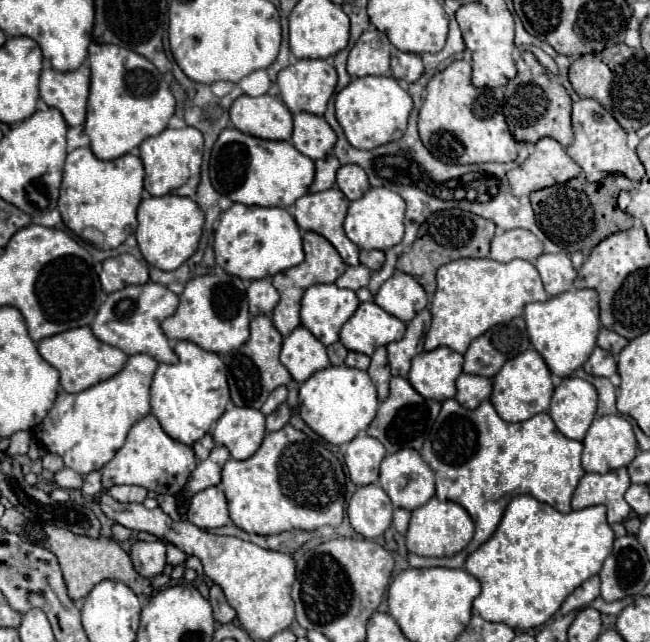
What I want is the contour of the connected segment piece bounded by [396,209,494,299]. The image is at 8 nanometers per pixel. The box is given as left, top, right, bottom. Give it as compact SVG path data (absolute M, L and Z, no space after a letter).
M462 209L438 211L438 213L432 213L426 219L426 223L420 227L418 239L414 241L410 251L406 251L402 257L398 257L396 269L412 275L426 289L428 297L432 299L432 295L436 291L438 267L446 265L448 261L462 259L462 257L488 257L492 237L494 237L494 223L484 217L478 217L478 215L474 215L470 211L462 211Z

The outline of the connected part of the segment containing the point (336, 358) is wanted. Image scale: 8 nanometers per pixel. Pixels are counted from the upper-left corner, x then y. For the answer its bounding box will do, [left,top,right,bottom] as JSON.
[328,341,348,365]

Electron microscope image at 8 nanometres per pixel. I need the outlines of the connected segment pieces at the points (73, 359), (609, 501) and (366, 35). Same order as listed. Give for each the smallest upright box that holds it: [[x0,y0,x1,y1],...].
[[38,327,128,393],[572,469,630,523],[348,29,392,77]]

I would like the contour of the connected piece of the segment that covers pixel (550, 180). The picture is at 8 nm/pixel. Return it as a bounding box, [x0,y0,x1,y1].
[508,137,580,197]

